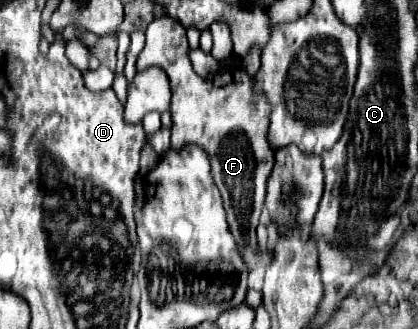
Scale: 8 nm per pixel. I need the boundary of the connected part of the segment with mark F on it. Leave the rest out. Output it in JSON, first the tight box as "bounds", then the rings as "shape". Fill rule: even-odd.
{"bounds":[136,17,274,267],"shape":[[[156,17],[148,29],[146,29],[146,45],[142,53],[138,55],[136,69],[144,71],[146,67],[160,67],[166,71],[170,83],[172,83],[172,101],[170,101],[170,113],[172,113],[172,137],[170,137],[170,147],[172,149],[182,149],[186,145],[198,145],[202,147],[208,157],[210,157],[210,173],[214,183],[218,185],[230,231],[238,243],[240,255],[250,267],[268,267],[270,265],[270,251],[260,251],[256,245],[256,225],[264,207],[264,197],[266,197],[266,181],[272,173],[274,165],[274,151],[270,151],[270,145],[266,143],[266,115],[270,113],[270,107],[266,107],[266,97],[254,93],[254,81],[246,71],[232,71],[232,73],[222,73],[218,75],[216,81],[202,79],[200,75],[194,73],[188,57],[188,41],[184,45],[184,35],[186,29],[172,17]],[[164,45],[172,47],[172,61],[168,61],[162,53]]]}

